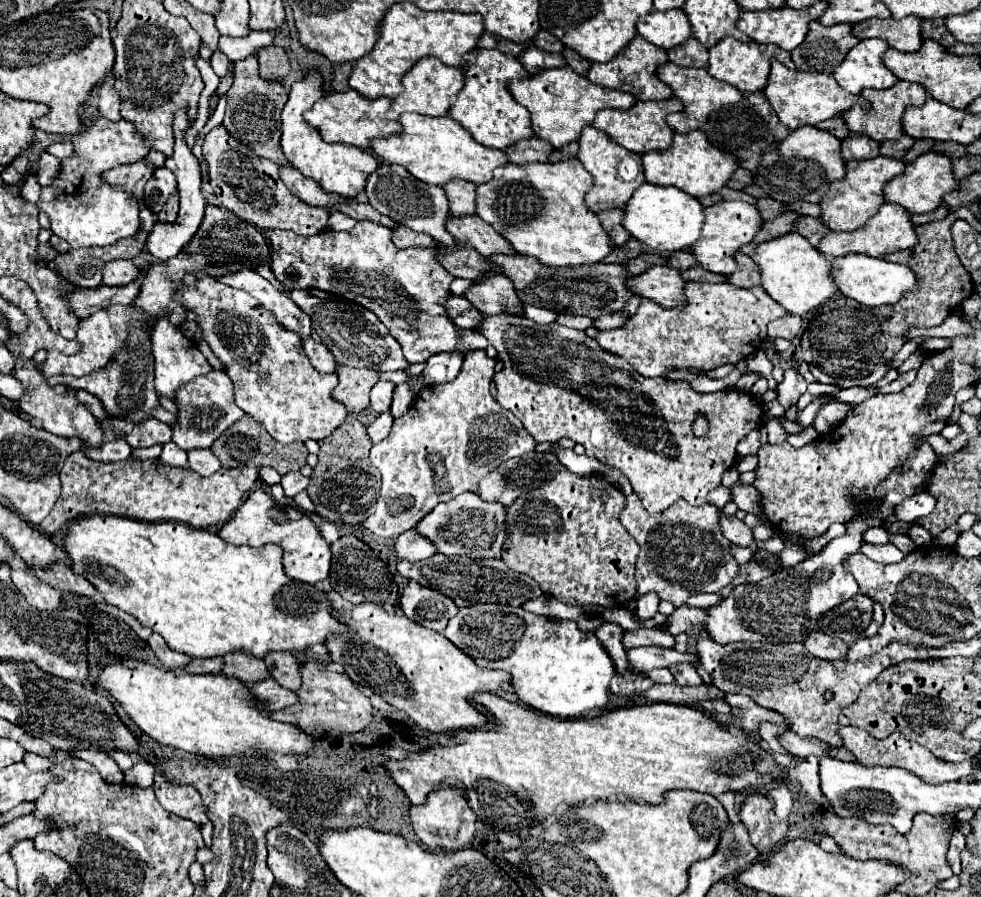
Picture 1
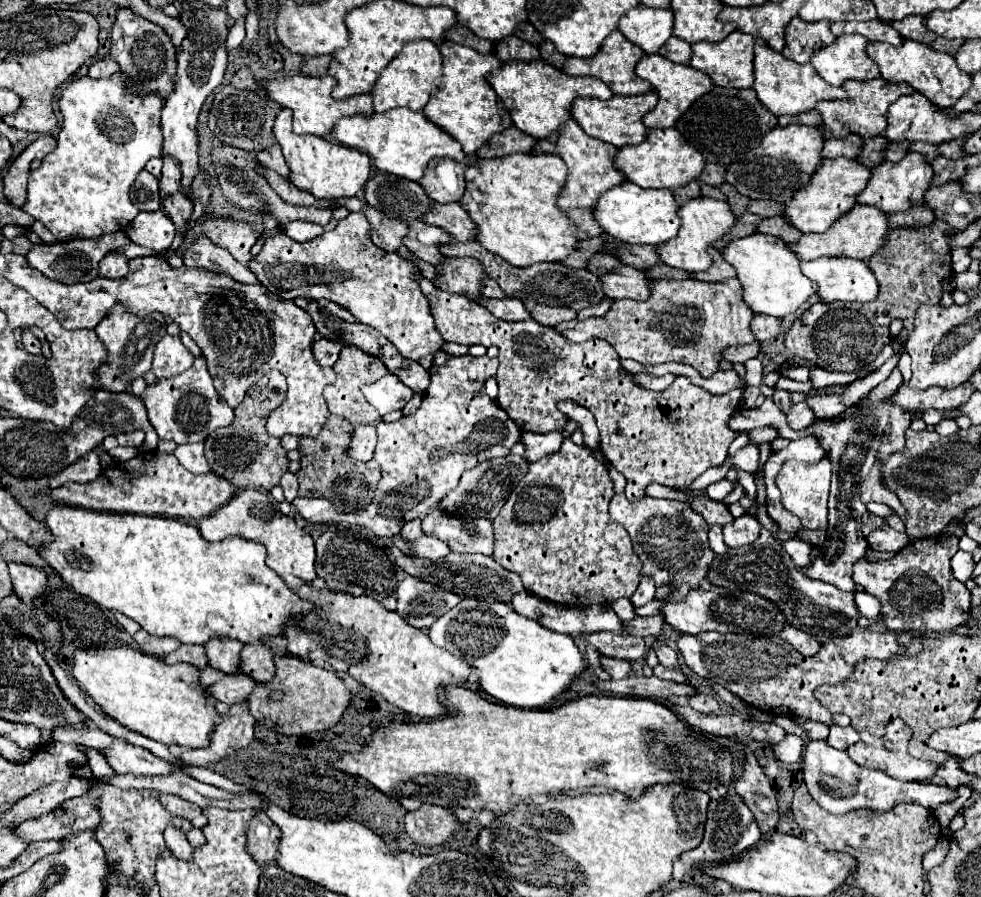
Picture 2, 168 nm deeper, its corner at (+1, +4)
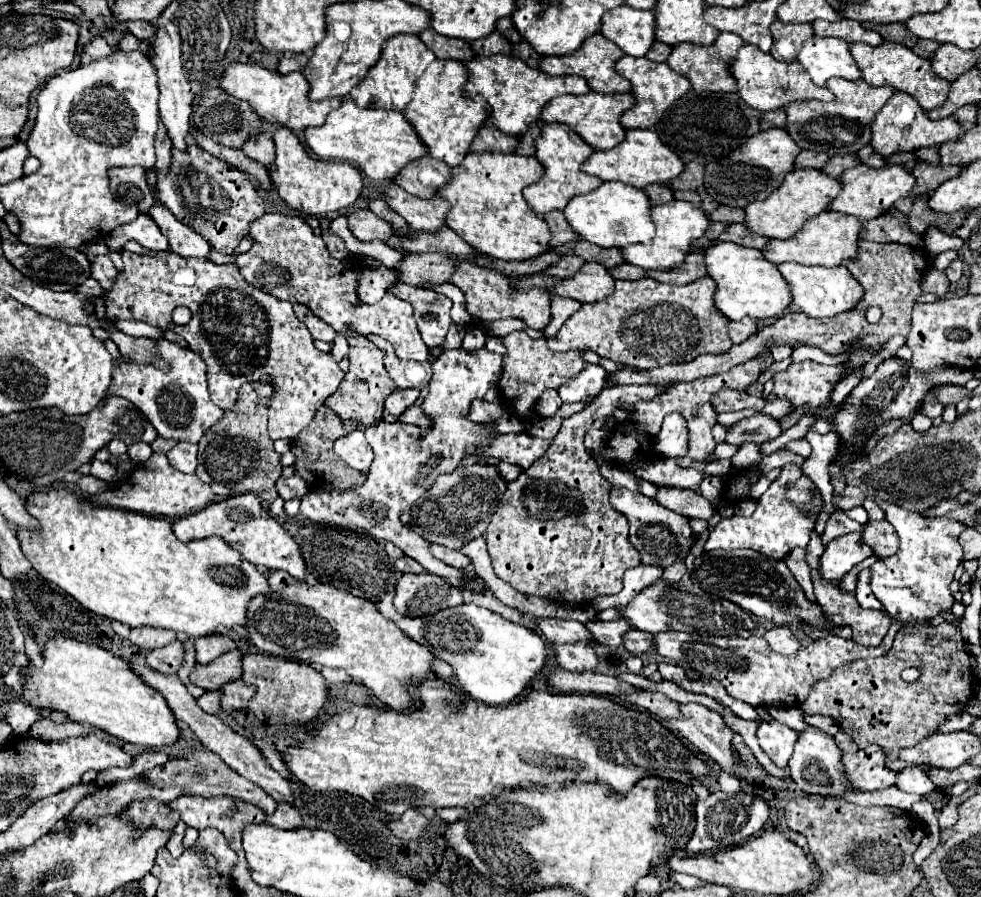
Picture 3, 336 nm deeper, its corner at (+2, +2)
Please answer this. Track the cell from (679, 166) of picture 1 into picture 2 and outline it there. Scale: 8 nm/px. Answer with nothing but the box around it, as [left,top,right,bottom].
[615,128,705,190]

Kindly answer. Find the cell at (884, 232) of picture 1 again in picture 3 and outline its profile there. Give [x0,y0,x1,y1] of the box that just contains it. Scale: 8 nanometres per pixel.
[762,210,860,266]

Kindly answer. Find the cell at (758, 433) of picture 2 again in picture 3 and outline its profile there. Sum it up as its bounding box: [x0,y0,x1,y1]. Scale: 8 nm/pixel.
[708,442,738,462]

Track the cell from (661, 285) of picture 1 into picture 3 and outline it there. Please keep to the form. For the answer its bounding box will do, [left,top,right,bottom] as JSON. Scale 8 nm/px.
[550,262,614,302]

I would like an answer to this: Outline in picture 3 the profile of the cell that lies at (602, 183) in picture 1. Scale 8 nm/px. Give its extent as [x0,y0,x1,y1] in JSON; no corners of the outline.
[522,124,600,214]

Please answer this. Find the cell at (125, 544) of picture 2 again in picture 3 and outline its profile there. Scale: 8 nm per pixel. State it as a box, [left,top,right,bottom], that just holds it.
[16,488,270,640]

